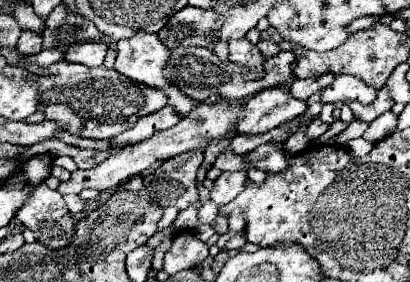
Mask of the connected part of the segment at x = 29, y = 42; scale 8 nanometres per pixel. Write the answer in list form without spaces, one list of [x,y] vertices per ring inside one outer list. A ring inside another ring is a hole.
[[[27,30],[21,32],[19,42],[17,42],[17,50],[23,52],[25,56],[41,52],[41,34],[37,34],[37,32],[27,32]]]

